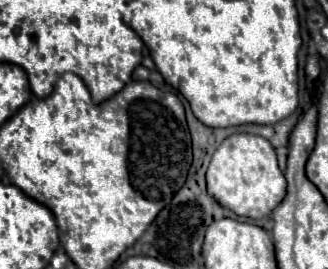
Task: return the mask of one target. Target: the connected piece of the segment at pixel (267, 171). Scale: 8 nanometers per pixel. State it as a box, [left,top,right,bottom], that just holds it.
[207,134,285,218]

